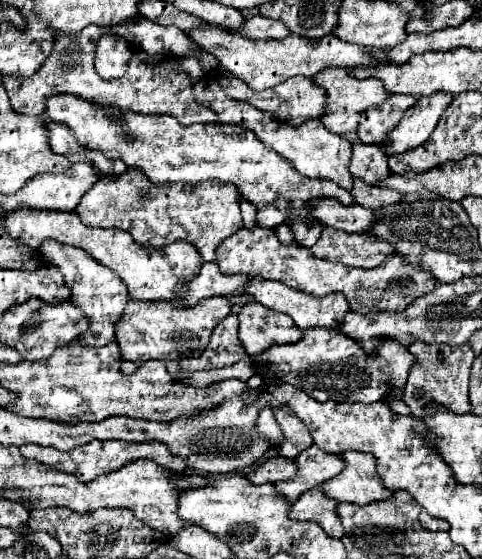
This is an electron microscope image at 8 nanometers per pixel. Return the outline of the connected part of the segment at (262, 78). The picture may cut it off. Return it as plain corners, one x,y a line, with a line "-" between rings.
207,25
193,27
187,35
199,49
217,57
225,69
229,69
235,77
251,85
251,89
255,91
275,87
295,75
313,77
327,67
349,67
351,69
351,67
375,63
375,59
367,55
361,45
347,45
345,41
339,41
337,37
331,37
331,35
325,35
317,41
307,41
307,37
301,37
301,35
287,35
281,41
275,41
275,39
253,41
253,39
231,35
229,31
207,27

